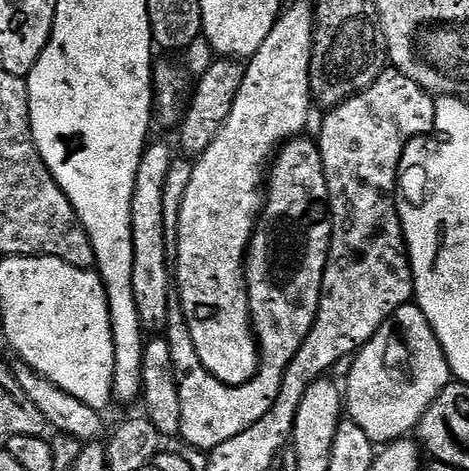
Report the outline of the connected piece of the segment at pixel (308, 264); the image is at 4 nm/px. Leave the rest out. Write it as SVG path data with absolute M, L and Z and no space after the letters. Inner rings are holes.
M306 138L287 139L273 156L272 166L264 183L264 206L258 216L258 222L254 224L250 247L246 250L246 292L250 302L250 322L256 328L260 352L258 372L239 387L229 387L216 381L216 377L212 377L212 373L208 373L208 369L202 367L200 357L196 357L196 345L192 345L190 330L182 312L182 302L176 297L171 297L168 301L168 325L164 337L170 346L174 376L178 382L180 397L178 435L188 446L195 447L203 453L214 451L216 445L224 445L224 441L232 441L232 437L240 437L244 429L256 425L256 421L260 421L260 417L264 417L264 413L268 413L268 409L276 405L284 373L292 357L296 357L300 345L304 345L316 321L322 296L322 278L330 252L330 198L318 144L313 138Z

